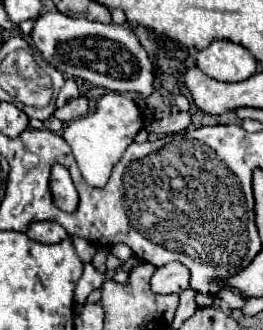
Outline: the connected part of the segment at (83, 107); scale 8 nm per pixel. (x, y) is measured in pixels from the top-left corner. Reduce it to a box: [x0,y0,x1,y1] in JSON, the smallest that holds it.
[54,97,88,123]

